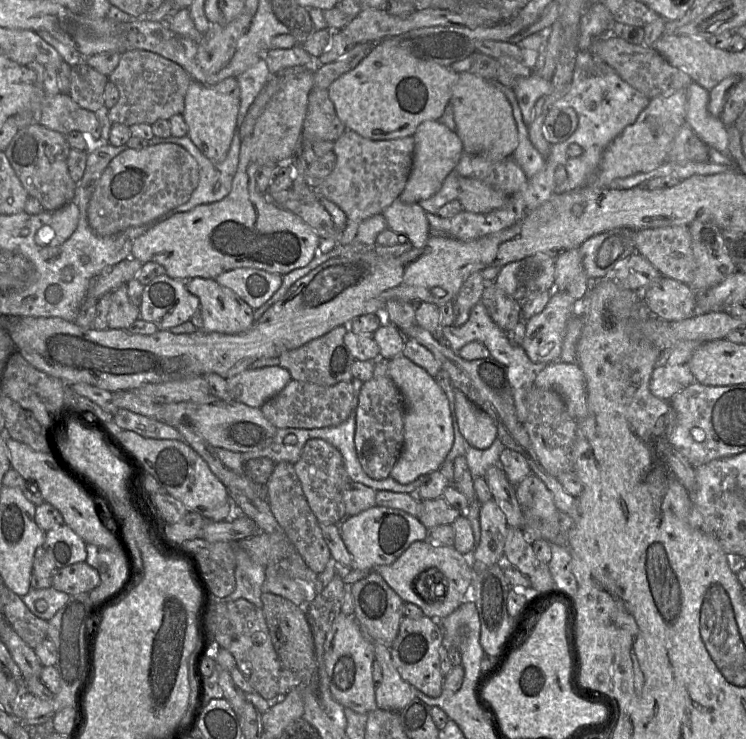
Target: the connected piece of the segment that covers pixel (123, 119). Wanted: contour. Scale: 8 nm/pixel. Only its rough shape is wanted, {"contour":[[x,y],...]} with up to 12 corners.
{"contour":[[122,52],[108,77],[112,124],[182,115],[192,80],[179,64]]}

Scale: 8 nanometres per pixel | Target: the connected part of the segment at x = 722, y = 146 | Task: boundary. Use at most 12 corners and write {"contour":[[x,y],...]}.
{"contour":[[687,90],[686,123],[710,149],[729,155],[728,127],[708,111],[709,91]]}

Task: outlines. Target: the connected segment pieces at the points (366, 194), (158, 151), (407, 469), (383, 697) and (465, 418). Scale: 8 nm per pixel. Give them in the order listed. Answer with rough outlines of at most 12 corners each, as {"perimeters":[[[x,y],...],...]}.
{"perimeters":[[[346,129],[335,167],[312,189],[346,215],[338,245],[398,198],[413,136]],[[173,143],[126,148],[87,216],[108,237],[187,202],[196,160]],[[404,355],[388,373],[405,402],[403,447],[390,476],[408,484],[452,449],[449,403]],[[374,643],[382,681],[378,709],[400,712],[414,697],[389,648]],[[457,389],[454,403],[462,436],[488,449],[495,421]]]}

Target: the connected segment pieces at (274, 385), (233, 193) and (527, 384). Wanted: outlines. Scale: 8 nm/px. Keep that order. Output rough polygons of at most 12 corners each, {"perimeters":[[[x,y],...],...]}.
{"perimeters":[[[280,366],[227,379],[222,400],[261,408],[291,380]],[[314,72],[279,74],[229,194],[158,223],[131,258],[184,282],[284,276],[320,237],[255,174],[301,145]],[[482,303],[462,326],[438,334],[456,354],[474,341],[506,368],[517,419],[527,418],[526,394],[549,363],[533,363],[512,346]]]}

